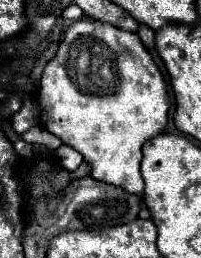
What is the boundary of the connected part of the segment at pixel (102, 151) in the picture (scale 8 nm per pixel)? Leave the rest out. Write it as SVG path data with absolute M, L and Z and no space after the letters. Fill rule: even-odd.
M79 19L67 31L63 41L59 43L57 55L45 65L41 87L37 95L37 103L41 107L41 125L57 135L65 145L73 147L83 155L87 163L91 163L91 175L111 185L127 187L129 193L143 195L143 179L141 179L141 147L147 139L163 133L167 125L169 99L163 75L159 73L155 61L143 47L137 33L127 33L109 23L101 23L95 19ZM111 65L115 73L115 81L119 87L101 87L101 67Z

